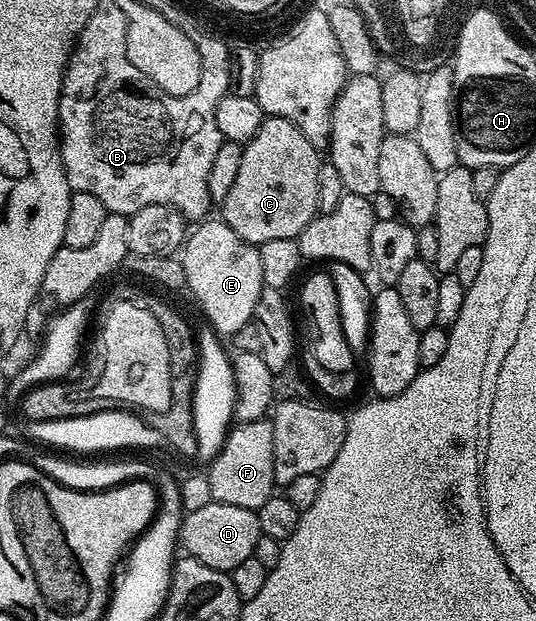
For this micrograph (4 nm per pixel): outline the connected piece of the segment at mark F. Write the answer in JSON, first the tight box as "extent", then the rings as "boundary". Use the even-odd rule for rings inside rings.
{"extent":[208,418,275,509],"boundary":[[[263,418],[253,420],[247,424],[235,423],[226,434],[217,456],[209,461],[208,475],[212,486],[212,501],[228,506],[244,506],[245,508],[258,509],[268,502],[268,498],[275,495],[274,467],[272,466],[272,426],[270,420]]]}

